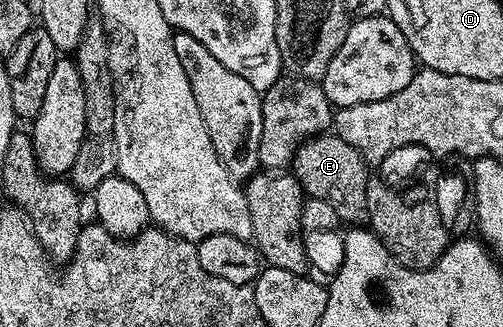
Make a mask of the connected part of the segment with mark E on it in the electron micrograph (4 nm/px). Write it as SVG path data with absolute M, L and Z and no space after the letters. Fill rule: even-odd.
M318 135L303 141L297 148L293 154L291 173L310 198L331 203L342 222L361 223L367 217L367 187L371 180L369 169L359 151L355 151L349 143L343 143L341 137Z

